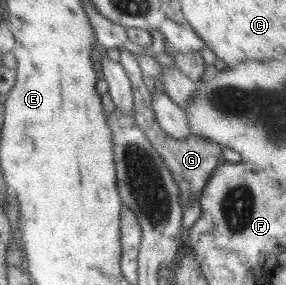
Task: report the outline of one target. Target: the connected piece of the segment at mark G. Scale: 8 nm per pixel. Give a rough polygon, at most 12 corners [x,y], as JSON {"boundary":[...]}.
{"boundary":[[119,49],[133,92],[134,124],[179,188],[185,208],[219,164],[201,136],[176,140],[154,120],[136,55]]}

